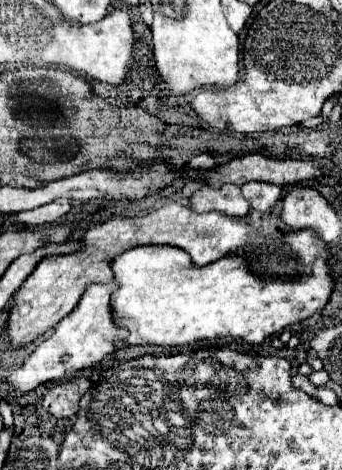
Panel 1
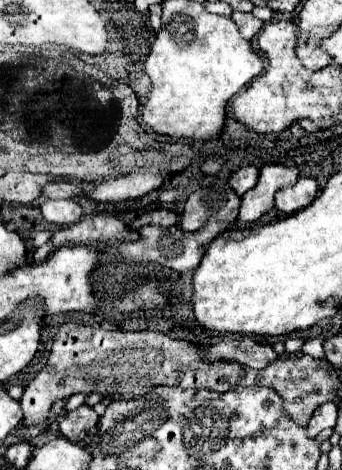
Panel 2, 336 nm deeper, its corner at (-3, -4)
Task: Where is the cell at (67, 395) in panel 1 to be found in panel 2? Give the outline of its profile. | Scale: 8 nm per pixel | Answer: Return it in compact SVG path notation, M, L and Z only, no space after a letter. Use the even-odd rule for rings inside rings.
M80 405L76 411L68 411L60 423L58 429L68 441L82 441L90 429L94 429L98 423L98 415L90 405Z

